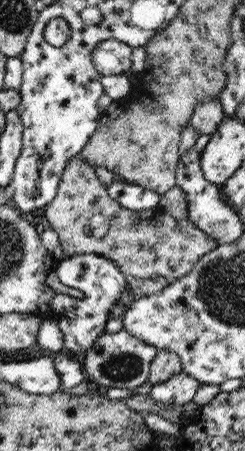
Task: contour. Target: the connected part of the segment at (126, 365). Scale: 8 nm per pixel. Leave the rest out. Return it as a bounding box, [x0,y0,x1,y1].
[84,331,158,389]

